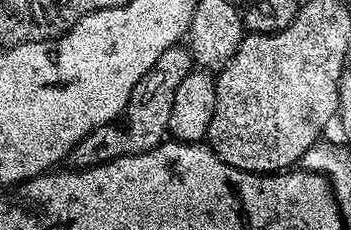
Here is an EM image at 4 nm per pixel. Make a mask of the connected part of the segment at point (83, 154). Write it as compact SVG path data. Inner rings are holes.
M175 46L164 50L156 66L152 66L152 70L148 70L148 74L144 74L144 78L136 82L132 98L128 98L124 115L110 124L92 130L92 134L85 136L70 152L69 167L74 170L95 168L116 158L128 158L157 148L168 136L168 118L172 114L172 101L176 90L180 82L184 82L186 75L195 71L195 68L189 47Z

